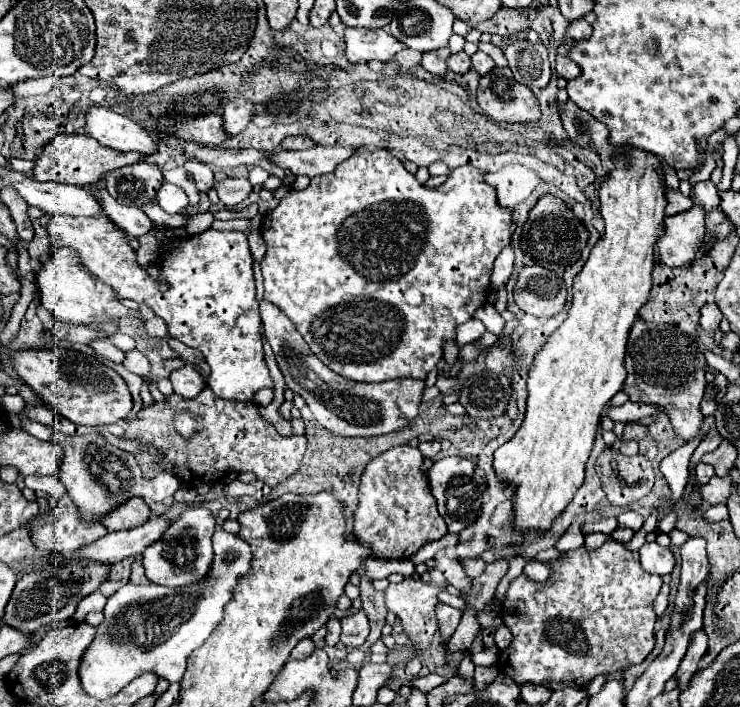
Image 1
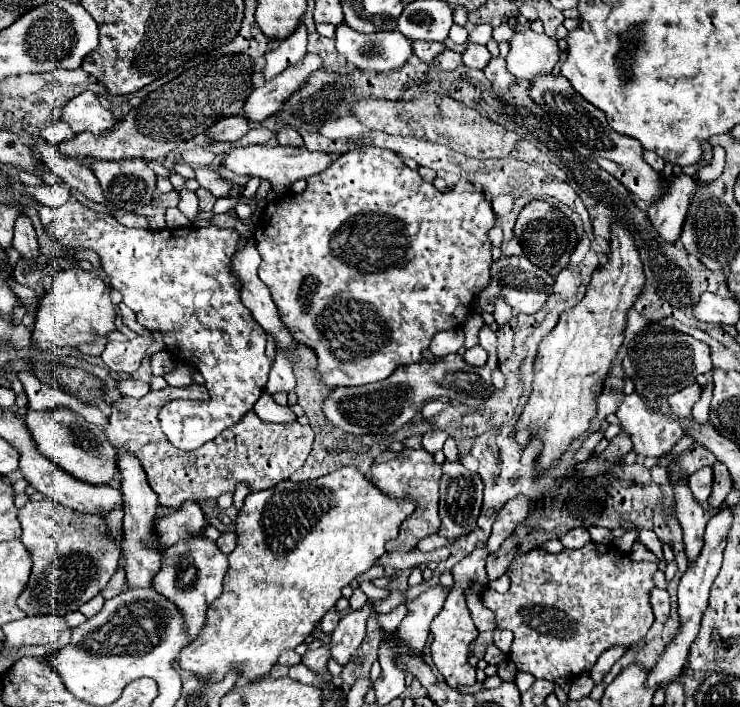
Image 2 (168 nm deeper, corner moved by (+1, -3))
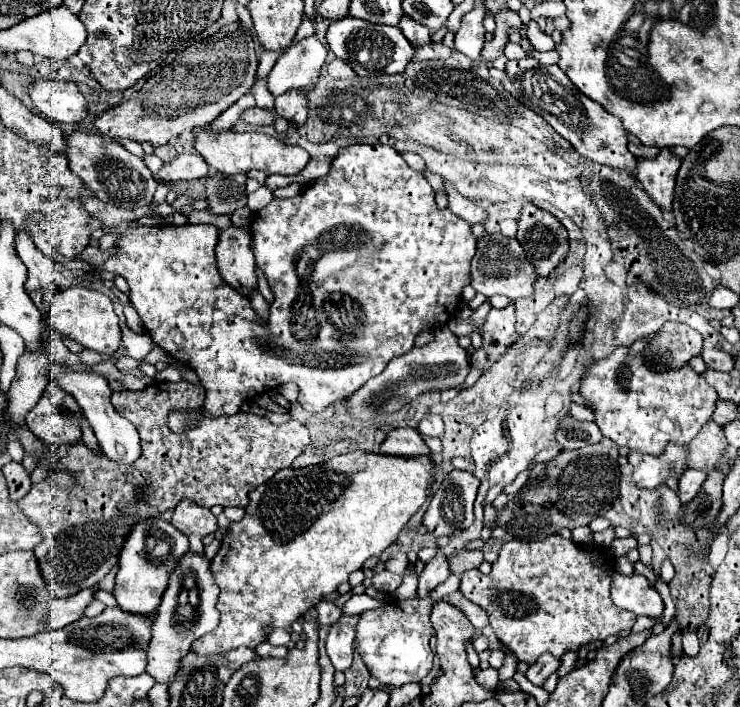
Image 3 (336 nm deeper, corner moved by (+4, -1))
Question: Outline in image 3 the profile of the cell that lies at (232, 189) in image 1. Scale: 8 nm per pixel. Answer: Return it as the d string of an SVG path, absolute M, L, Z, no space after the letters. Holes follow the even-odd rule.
M178 153L170 163L164 161L154 179L158 183L174 183L188 179L202 179L208 175L206 161L196 153Z

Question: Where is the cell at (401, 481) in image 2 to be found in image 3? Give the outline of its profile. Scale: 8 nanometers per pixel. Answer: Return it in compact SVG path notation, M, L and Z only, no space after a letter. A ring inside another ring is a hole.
M398 427L388 431L386 439L380 445L380 453L384 455L402 455L402 457L420 457L430 455L430 449L422 441L416 429L412 427Z

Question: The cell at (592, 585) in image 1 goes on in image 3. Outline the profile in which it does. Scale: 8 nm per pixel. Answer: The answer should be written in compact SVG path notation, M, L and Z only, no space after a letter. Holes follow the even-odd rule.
M550 535L542 541L504 543L498 559L492 563L490 575L482 575L478 569L464 571L460 591L468 601L480 605L488 613L488 621L502 645L514 651L516 657L528 665L532 665L546 651L560 659L570 649L580 649L592 639L618 635L622 629L630 629L634 623L634 613L618 609L612 603L608 573L600 571L588 553L574 541L562 539L560 535Z

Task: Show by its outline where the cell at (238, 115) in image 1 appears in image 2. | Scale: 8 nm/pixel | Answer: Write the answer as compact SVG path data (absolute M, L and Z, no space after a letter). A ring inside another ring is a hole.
M305 55L303 65L299 67L287 67L285 73L273 77L271 81L265 81L261 87L253 89L251 95L245 101L243 117L251 123L261 123L273 113L281 109L285 99L295 93L311 71L321 67L321 59L317 55Z

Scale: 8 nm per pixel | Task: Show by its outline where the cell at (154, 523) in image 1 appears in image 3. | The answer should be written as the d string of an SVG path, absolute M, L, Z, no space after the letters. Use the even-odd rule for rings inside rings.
M182 499L172 515L172 525L180 529L190 539L190 549L198 555L204 555L202 537L208 533L214 533L218 529L216 517L210 513L210 509L190 501Z

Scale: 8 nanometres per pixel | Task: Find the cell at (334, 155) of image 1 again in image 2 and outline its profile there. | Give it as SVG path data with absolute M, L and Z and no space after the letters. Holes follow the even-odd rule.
M251 145L251 147L245 147L245 149L233 149L231 153L227 153L223 157L223 165L237 173L237 175L253 175L253 177L259 177L259 179L267 179L275 191L275 195L285 195L289 193L291 185L297 181L297 179L307 179L311 175L317 175L321 171L325 171L329 165L333 163L331 155L329 153L311 153L307 151L305 147L281 147L281 145Z

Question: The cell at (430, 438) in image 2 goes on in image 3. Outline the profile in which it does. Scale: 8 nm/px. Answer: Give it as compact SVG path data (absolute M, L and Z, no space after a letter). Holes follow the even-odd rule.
M426 413L418 425L420 433L424 435L432 435L432 437L442 437L442 431L444 431L444 425L442 425L442 417L440 415L432 415L432 413Z

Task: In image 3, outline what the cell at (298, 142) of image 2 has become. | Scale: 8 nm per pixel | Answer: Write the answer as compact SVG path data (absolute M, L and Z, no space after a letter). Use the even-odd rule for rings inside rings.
M286 91L286 95L276 97L276 111L282 115L286 121L294 125L304 125L308 107L306 107L306 93L304 91Z

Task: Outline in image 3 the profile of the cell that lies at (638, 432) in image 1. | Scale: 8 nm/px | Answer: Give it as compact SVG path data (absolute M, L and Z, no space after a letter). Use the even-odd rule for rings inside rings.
M602 439L600 443L574 451L560 451L552 461L546 463L544 475L534 481L528 481L524 489L520 489L518 495L514 495L500 511L496 527L482 547L484 559L488 563L494 563L500 553L500 547L506 541L546 539L562 527L576 529L588 525L594 517L604 515L618 499L620 491L620 465L616 459L618 447L610 443L610 439Z

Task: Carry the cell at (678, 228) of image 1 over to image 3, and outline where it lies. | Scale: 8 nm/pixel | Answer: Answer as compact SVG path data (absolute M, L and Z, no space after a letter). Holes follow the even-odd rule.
M660 149L656 157L638 157L636 177L640 179L646 193L660 207L672 207L676 173L680 169L680 157L670 149Z

